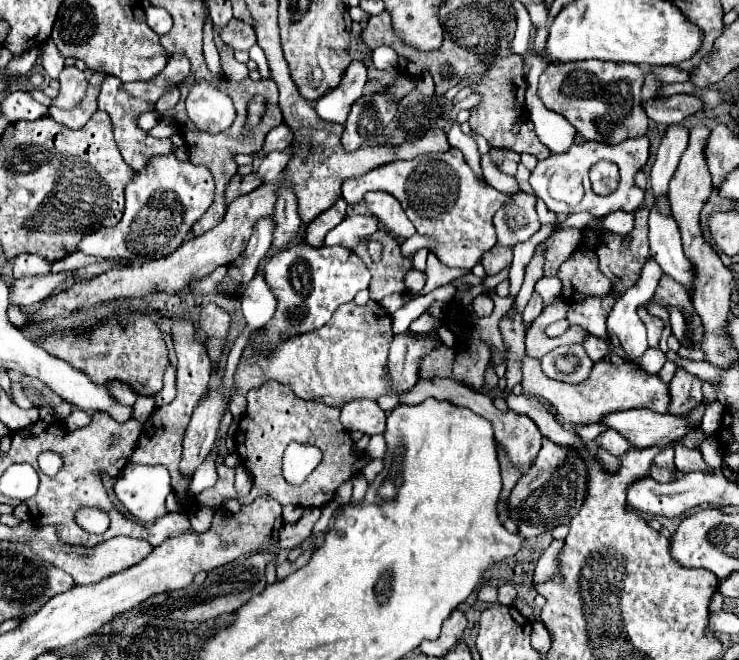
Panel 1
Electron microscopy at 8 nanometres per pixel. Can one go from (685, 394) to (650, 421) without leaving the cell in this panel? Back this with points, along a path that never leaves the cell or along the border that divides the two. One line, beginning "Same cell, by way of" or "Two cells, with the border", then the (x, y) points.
Two cells, with the border (667, 413), (684, 417), (685, 415), (689, 414), (689, 411), (695, 410), (695, 407), (698, 407), (701, 402)

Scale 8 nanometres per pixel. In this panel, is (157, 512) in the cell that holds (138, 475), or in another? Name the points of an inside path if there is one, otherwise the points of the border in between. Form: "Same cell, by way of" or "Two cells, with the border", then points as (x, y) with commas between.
Same cell, by way of (145, 494)

